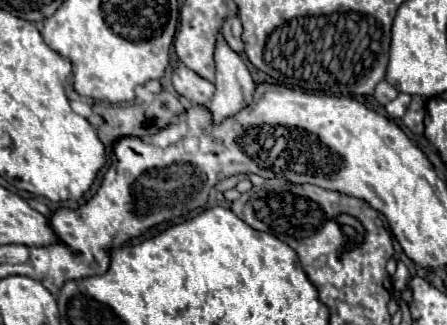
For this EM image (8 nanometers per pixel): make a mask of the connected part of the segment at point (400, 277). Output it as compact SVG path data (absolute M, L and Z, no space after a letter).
M398 260L398 268L396 268L396 274L392 276L392 282L396 288L408 288L408 280L410 280L408 268L404 266L404 262Z

